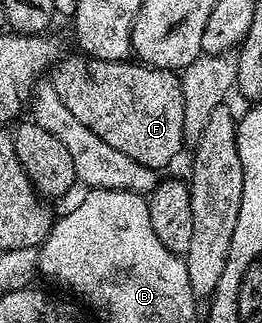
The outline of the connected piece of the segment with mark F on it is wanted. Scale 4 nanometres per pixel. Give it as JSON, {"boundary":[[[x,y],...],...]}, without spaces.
{"boundary":[[[78,55],[79,57],[67,57],[63,62],[60,60],[58,64],[50,70],[49,80],[54,85],[57,95],[66,103],[69,111],[81,119],[81,123],[85,123],[85,127],[89,127],[89,131],[93,131],[93,135],[105,139],[105,143],[109,143],[109,147],[117,147],[117,151],[125,151],[125,155],[129,155],[131,159],[137,159],[137,163],[145,163],[150,169],[156,171],[162,170],[162,165],[167,165],[179,153],[179,148],[185,145],[183,136],[183,83],[182,80],[170,69],[157,69],[142,63],[134,63],[130,60],[126,61],[102,61],[96,57],[88,57],[86,55]]]}

